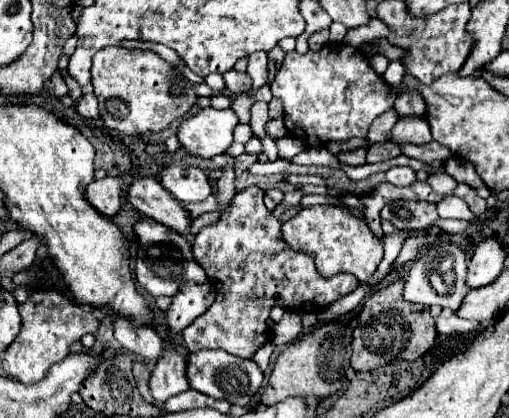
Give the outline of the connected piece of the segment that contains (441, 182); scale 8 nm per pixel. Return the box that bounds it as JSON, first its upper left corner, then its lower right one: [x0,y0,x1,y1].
[426,172,458,196]

